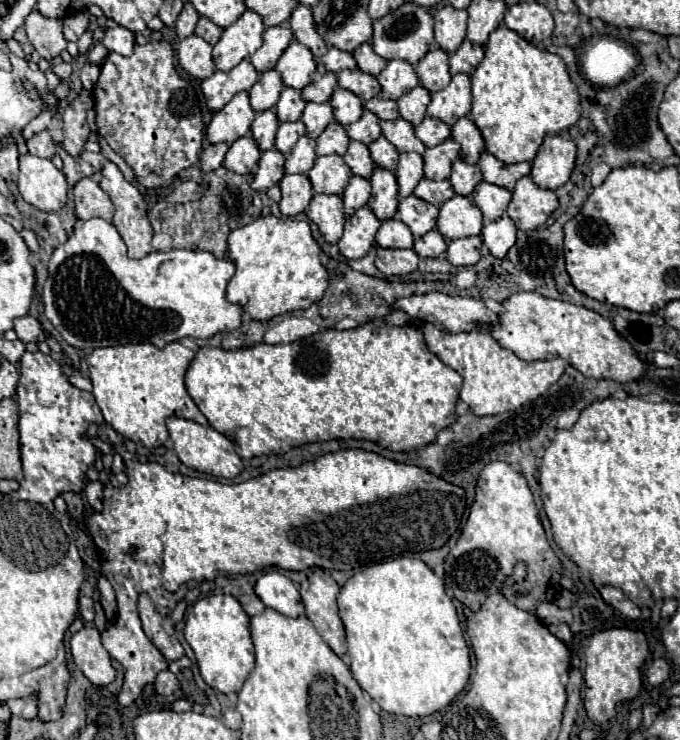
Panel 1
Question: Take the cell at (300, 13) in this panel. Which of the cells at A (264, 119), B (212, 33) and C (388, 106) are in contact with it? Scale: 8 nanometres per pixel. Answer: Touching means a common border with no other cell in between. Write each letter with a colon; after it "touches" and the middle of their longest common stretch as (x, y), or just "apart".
A: apart
B: apart
C: apart

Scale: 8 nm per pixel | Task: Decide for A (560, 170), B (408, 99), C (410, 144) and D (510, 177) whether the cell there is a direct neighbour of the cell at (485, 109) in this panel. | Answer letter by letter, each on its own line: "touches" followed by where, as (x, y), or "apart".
A: touches (541, 143)
B: apart
C: apart
D: touches (504, 161)

